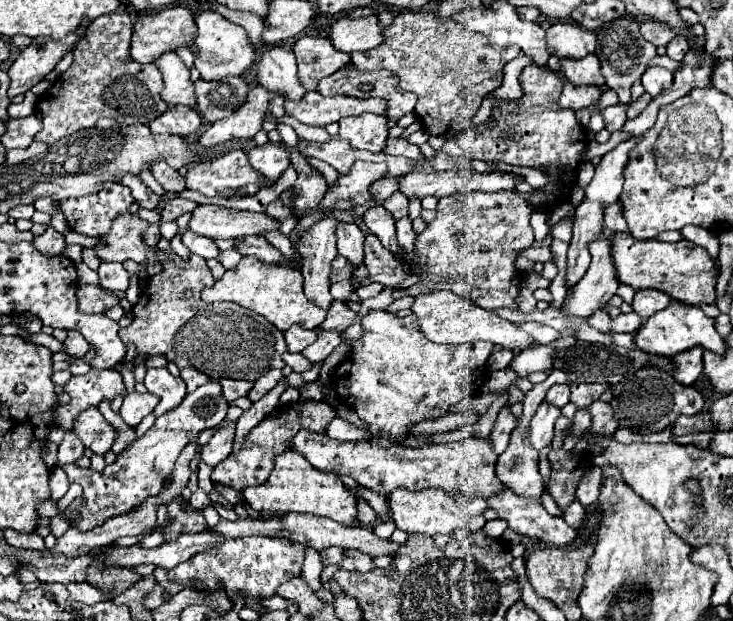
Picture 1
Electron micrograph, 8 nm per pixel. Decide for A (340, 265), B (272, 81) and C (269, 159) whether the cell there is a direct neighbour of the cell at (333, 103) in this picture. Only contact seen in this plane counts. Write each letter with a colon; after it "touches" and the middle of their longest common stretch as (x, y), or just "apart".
A: apart
B: touches (298, 99)
C: apart

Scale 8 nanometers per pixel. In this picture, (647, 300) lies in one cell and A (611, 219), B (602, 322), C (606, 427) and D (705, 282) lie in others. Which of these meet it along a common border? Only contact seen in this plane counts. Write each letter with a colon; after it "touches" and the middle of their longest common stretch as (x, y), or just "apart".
A: apart
B: apart
C: apart
D: touches (655, 289)

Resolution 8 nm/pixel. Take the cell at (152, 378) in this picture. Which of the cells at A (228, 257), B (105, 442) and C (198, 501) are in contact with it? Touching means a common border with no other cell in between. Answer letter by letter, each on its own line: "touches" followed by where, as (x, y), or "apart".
A: apart
B: apart
C: apart

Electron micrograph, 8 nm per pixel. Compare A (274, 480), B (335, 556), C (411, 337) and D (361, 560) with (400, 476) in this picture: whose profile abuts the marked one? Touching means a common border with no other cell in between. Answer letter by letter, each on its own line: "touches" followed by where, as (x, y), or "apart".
A: touches (314, 465)
B: apart
C: touches (347, 441)
D: apart

